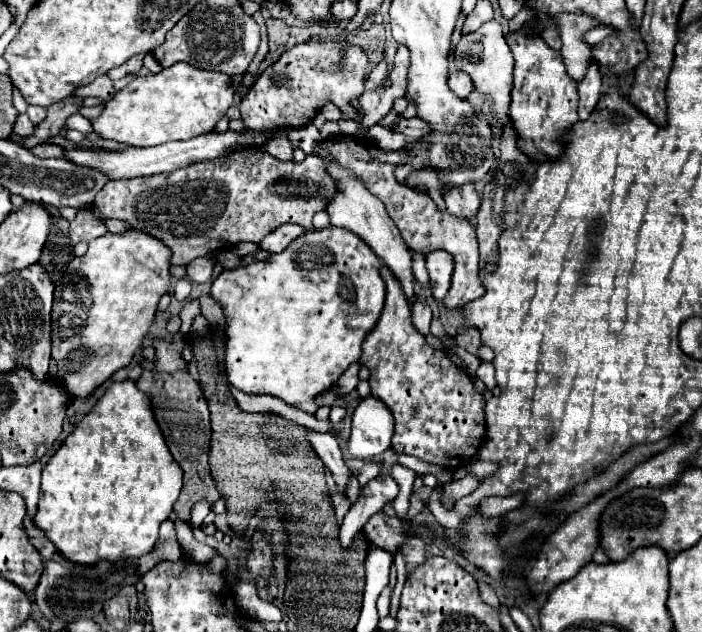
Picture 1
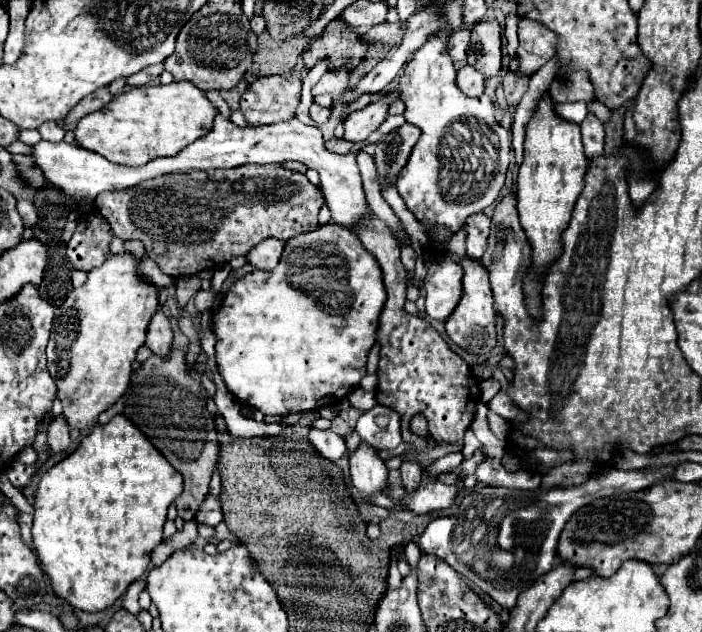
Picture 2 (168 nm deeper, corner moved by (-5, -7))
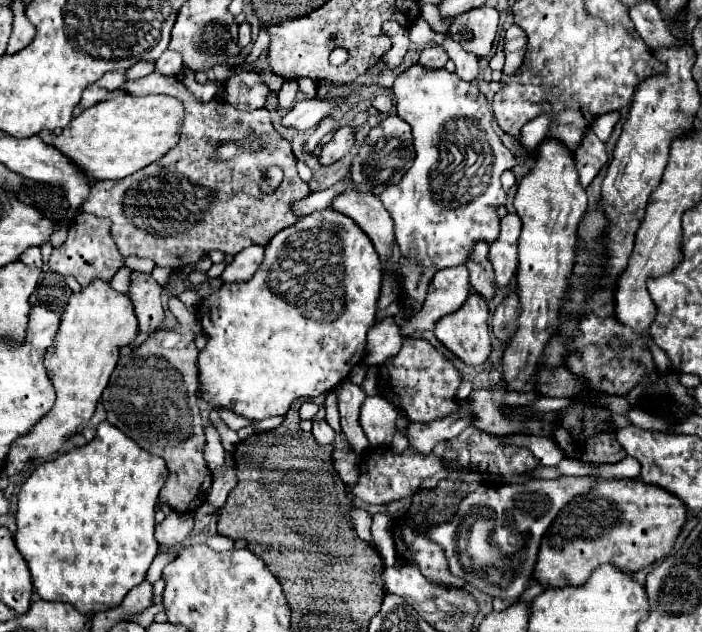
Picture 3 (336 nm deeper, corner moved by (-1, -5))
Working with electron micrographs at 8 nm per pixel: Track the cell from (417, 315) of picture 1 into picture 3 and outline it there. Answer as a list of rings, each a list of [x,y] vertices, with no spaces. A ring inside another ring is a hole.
[[[464,265],[440,269],[430,283],[422,311],[412,319],[414,331],[434,329],[434,323],[440,317],[458,311],[468,299],[468,295],[470,295],[470,283]]]

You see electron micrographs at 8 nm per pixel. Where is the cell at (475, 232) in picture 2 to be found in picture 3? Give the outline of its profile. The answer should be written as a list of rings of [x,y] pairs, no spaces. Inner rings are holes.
[[[476,243],[474,255],[466,261],[466,267],[470,271],[472,291],[490,301],[494,297],[496,285],[494,285],[494,271],[492,271],[492,263],[488,259],[488,245],[486,243]]]

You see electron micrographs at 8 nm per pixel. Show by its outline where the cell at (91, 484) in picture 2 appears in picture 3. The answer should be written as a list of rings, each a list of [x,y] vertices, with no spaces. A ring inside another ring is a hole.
[[[100,423],[96,435],[98,437],[88,445],[46,461],[26,479],[18,493],[18,529],[14,535],[40,599],[70,603],[84,615],[120,605],[128,591],[146,579],[148,567],[158,553],[158,541],[154,539],[154,507],[168,473],[162,459],[140,449],[110,423]]]

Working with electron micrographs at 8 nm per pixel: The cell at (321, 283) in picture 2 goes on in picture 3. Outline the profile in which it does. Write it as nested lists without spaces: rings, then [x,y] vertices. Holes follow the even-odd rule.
[[[326,207],[322,211],[314,211],[312,215],[300,217],[298,223],[290,225],[288,229],[282,229],[270,243],[266,245],[264,261],[260,263],[254,277],[246,283],[232,283],[222,285],[218,291],[214,291],[210,297],[206,297],[200,305],[200,323],[206,333],[206,347],[198,355],[198,377],[200,377],[200,391],[202,399],[212,407],[224,407],[234,411],[236,415],[242,415],[252,421],[260,421],[274,415],[286,415],[294,399],[314,399],[330,389],[334,389],[342,379],[346,379],[354,365],[358,365],[364,357],[366,349],[366,333],[376,323],[376,301],[380,295],[380,279],[382,279],[382,263],[378,259],[378,253],[374,245],[370,243],[368,235],[346,215],[334,211],[332,207]]]

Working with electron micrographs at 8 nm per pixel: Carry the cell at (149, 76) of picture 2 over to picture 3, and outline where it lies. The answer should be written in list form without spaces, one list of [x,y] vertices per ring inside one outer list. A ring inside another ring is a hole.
[[[166,51],[158,61],[156,61],[156,69],[158,73],[164,73],[164,75],[176,75],[182,71],[182,57],[176,55],[176,51]]]

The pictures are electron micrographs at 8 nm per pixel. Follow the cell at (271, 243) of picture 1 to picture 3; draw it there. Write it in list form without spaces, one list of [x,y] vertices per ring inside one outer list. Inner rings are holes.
[[[250,245],[244,251],[240,251],[234,261],[222,271],[220,279],[222,283],[230,285],[230,283],[242,283],[252,279],[252,275],[256,273],[258,265],[264,259],[264,247],[262,245]]]

